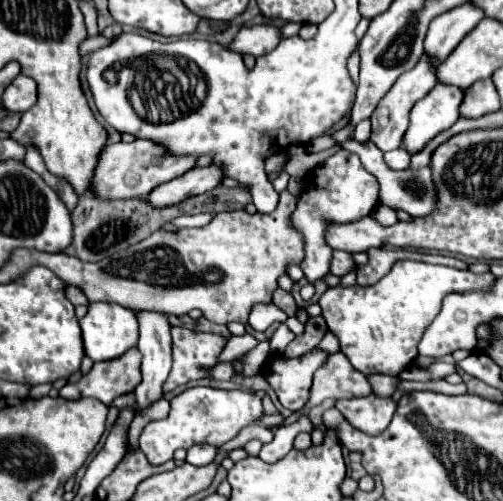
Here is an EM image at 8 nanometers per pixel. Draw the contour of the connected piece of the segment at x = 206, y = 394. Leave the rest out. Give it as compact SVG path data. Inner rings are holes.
M206 386L188 388L170 400L172 412L164 420L148 422L140 434L140 450L152 466L172 460L174 450L190 448L194 444L222 446L232 440L244 426L254 424L262 416L264 392L240 392L240 390L216 390Z

